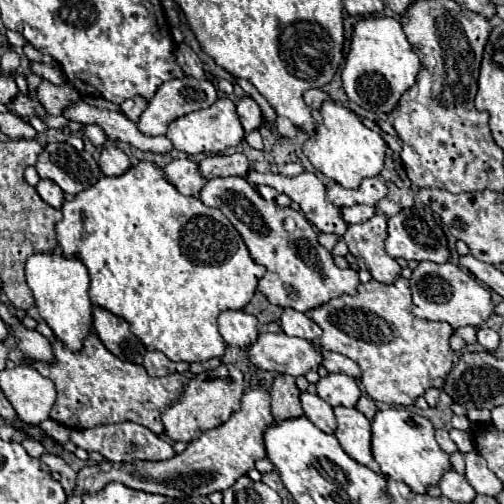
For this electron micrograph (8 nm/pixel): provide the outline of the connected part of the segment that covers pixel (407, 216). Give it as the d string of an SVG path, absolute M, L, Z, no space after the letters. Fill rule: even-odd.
M403 208L397 216L391 216L387 222L387 240L385 240L385 252L391 258L405 258L405 260L417 260L417 262L435 262L435 264L445 264L451 258L447 236L443 228L435 222L433 214L427 208Z

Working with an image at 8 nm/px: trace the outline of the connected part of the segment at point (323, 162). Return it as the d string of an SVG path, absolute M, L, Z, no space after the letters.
M327 100L323 102L319 112L327 130L315 130L315 134L303 144L303 154L311 160L311 164L327 178L339 182L343 188L359 188L363 178L377 176L383 170L383 160L387 152L387 144L381 134L367 128L359 120L359 116L341 102Z

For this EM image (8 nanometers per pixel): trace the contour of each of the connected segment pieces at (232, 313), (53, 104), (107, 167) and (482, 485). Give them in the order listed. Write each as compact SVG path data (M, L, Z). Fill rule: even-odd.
M223 310L219 314L219 332L227 344L247 348L259 336L259 320L243 310Z
M43 80L39 84L37 98L51 116L61 116L63 108L67 108L67 104L71 104L71 100L81 100L79 92L75 92L75 88L71 84L65 82L61 86L55 86L49 80Z
M107 144L101 150L99 166L101 166L101 172L105 176L119 176L119 174L123 174L131 166L131 160L129 160L129 156L121 148L117 148L115 144Z
M467 452L465 454L465 478L469 480L469 484L475 488L477 494L485 494L485 496L497 496L503 490L501 480L487 468L485 458L479 452Z

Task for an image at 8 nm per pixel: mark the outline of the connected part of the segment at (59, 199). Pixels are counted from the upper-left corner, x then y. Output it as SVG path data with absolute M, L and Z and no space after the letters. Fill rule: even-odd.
M39 180L37 192L47 204L51 204L53 208L61 208L61 204L63 204L63 190L53 180Z

